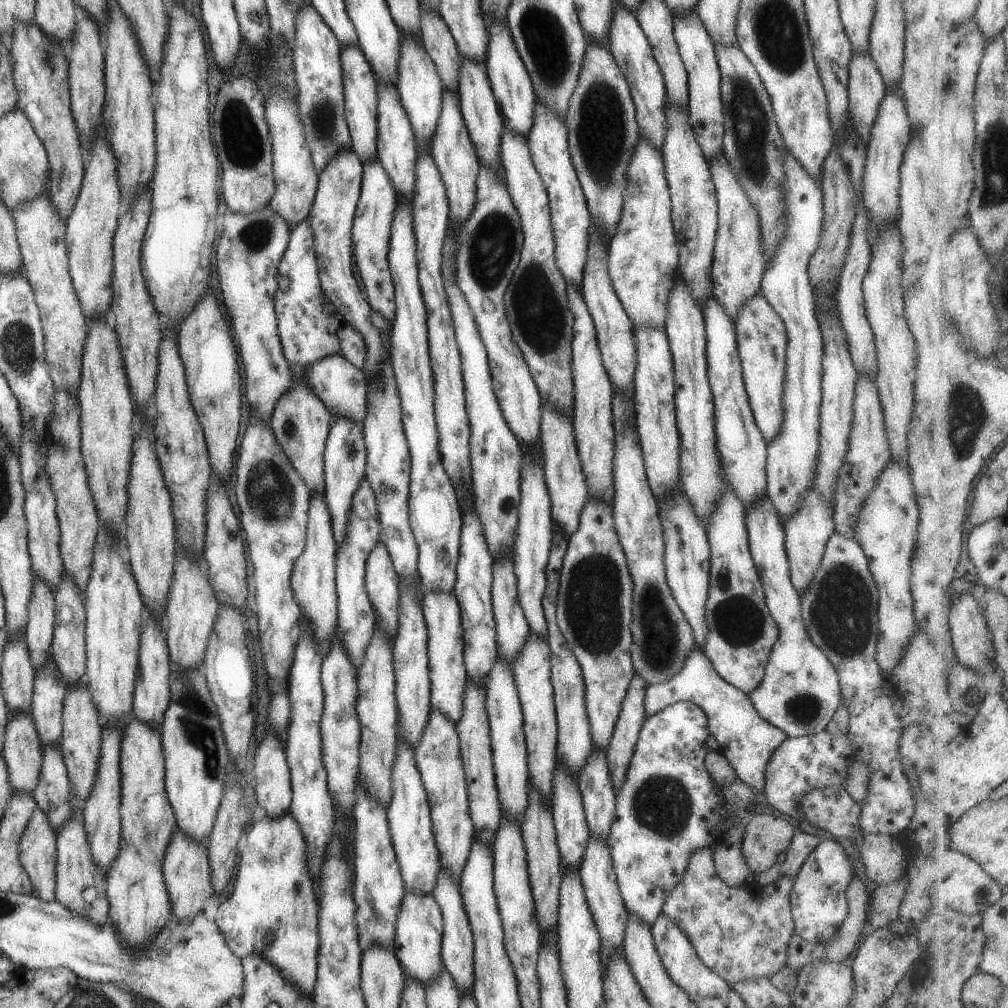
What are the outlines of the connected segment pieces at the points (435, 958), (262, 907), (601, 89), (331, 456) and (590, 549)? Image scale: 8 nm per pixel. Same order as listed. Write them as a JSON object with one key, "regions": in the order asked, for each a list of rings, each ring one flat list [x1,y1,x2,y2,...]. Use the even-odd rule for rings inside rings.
{"regions":[[[405,891,395,924,392,950,403,974,425,986,425,983,433,981,443,969,440,957,442,916,439,905,431,895,414,895]],[[287,812,280,819,270,819,262,814,256,814,254,818,253,825,245,834,245,846,239,852,238,861,236,864,236,869,234,872,232,894,227,899,221,899,221,902,217,908,216,914,214,915,214,923,217,928,221,930,222,936,224,938,225,944,229,947,229,950,238,958,243,958,247,955,259,955,261,954,264,959,268,961,279,969,281,976,290,982,291,985,296,987,299,993,304,995,311,995,314,989,314,984,316,981,316,970,317,970,317,951,318,951,318,934,317,934,317,911,318,902,314,894,314,888,312,885,312,877,308,872,306,867,306,852,305,843,302,838,302,834,298,829,294,818],[266,932,272,932,274,939,271,943,264,942,264,934]],[[588,42,577,84,570,94,564,118,570,159,581,185,592,226,600,229,607,247,620,221,626,170,637,146,639,130,627,82,611,53,603,44]],[[333,417,331,424,323,451,324,491,322,495,330,514,333,538,339,546,346,535,348,512,352,505,353,495,365,476,366,448,361,424,345,417]],[[588,498,581,509,577,530,567,537,556,594,556,623,581,667,590,737,593,748,603,753,608,747,615,721,620,713,621,701,625,698,629,681,634,673,630,659,631,597,632,580,617,533,614,531,612,507]]]}

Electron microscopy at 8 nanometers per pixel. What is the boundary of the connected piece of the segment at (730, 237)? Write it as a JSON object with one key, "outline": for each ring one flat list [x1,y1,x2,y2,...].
{"outline":[[722,152,707,164,718,208,716,237,709,269,711,295,734,322,745,301,760,292,760,280,766,266,760,251,760,222]]}

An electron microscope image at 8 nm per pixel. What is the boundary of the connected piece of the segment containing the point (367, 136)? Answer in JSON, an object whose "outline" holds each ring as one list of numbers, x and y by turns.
{"outline":[[340,46,342,87,344,90,344,116,350,132,350,149,360,162,369,161,376,156,377,111,376,80,364,54,357,47]]}

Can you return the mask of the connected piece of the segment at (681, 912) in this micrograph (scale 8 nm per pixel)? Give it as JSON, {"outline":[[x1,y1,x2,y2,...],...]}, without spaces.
{"outline":[[796,830,781,856,780,875,765,886,755,883,743,884,741,888,727,886,716,874,712,849,707,845,694,850,686,862,681,878,666,896,660,912,674,922,689,939,695,954,711,972,721,977,727,985,754,978,770,979,782,966,786,965,786,948,794,933,791,910,789,909,789,890,795,880,795,873,807,855,818,843,817,836]]}

